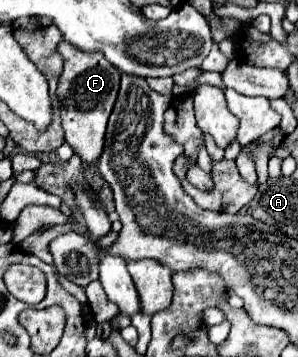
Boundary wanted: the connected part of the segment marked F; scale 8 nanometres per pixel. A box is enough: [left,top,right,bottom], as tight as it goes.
[57,40,121,164]

